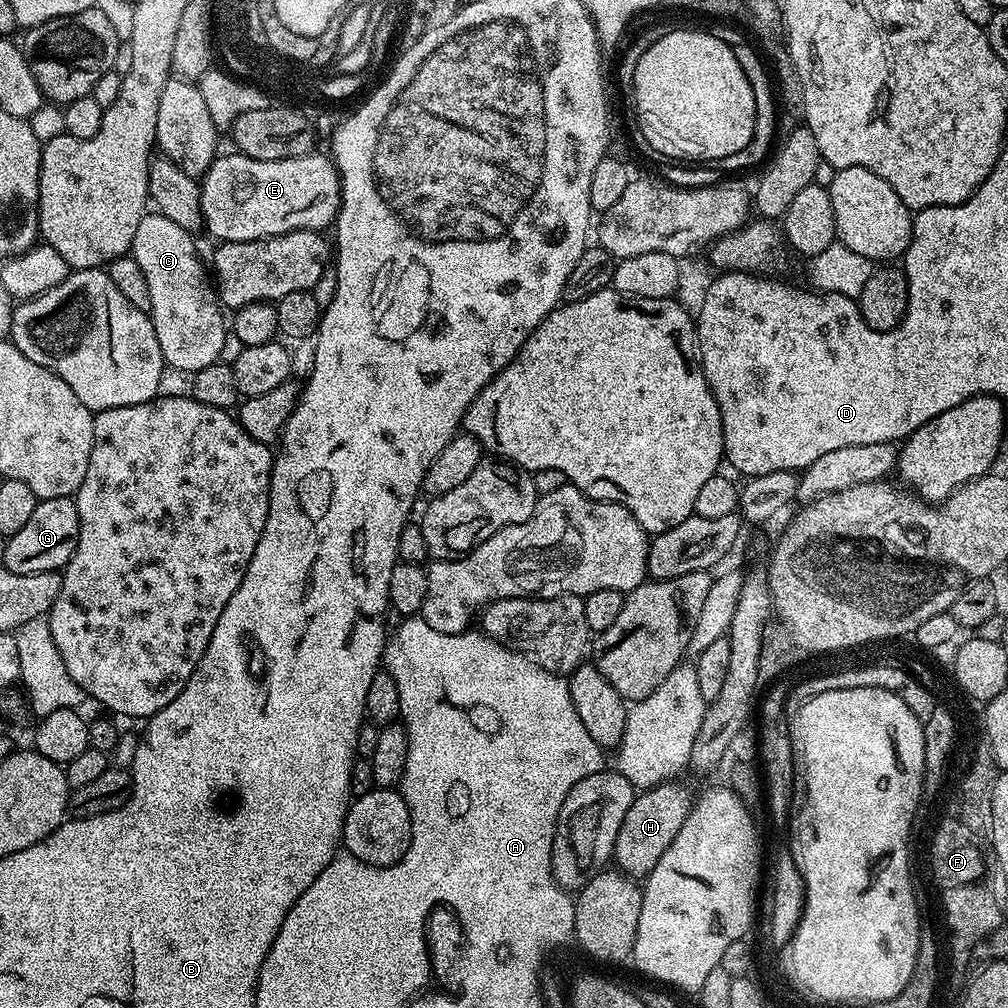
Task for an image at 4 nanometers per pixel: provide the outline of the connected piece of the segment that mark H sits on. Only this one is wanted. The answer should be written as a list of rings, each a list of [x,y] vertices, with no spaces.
[[[665,782],[641,791],[630,810],[626,810],[626,818],[622,818],[622,830],[618,830],[612,851],[615,867],[619,871],[633,878],[647,878],[654,866],[658,866],[658,858],[666,854],[670,842],[678,838],[678,830],[682,830],[682,822],[686,822],[692,809],[694,792],[686,785],[676,783],[680,782]]]

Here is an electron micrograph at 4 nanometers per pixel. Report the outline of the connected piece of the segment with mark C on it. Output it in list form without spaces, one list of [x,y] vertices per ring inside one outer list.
[[[146,214],[142,222],[138,222],[130,253],[138,266],[142,266],[146,286],[150,286],[150,315],[165,365],[187,374],[217,363],[223,357],[220,355],[224,352],[224,343],[230,340],[225,309],[192,240],[195,240],[193,233],[182,230],[182,226],[170,222],[170,218]]]

